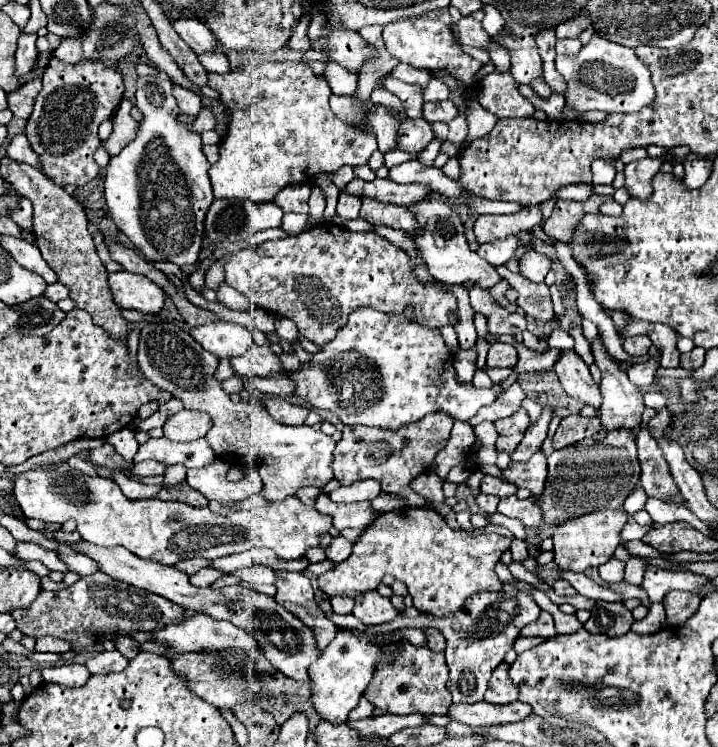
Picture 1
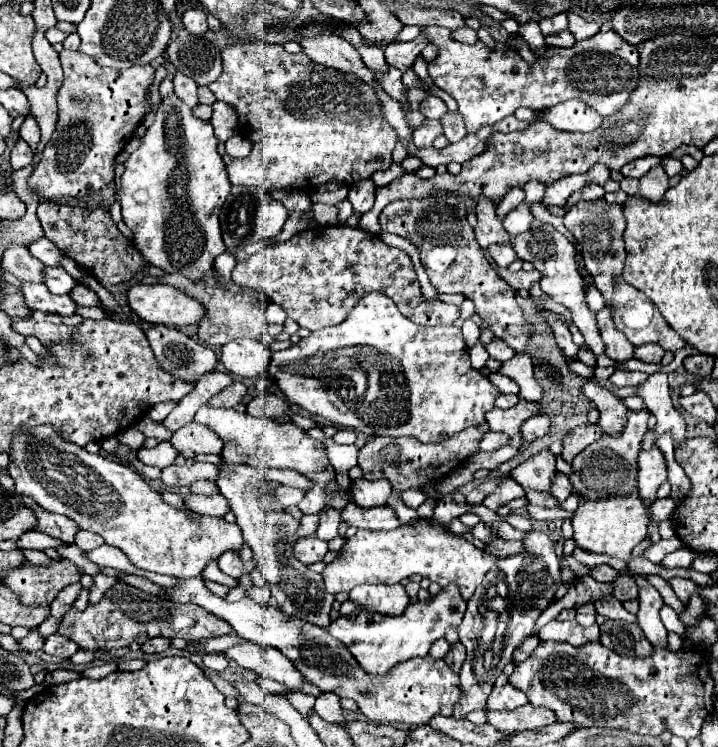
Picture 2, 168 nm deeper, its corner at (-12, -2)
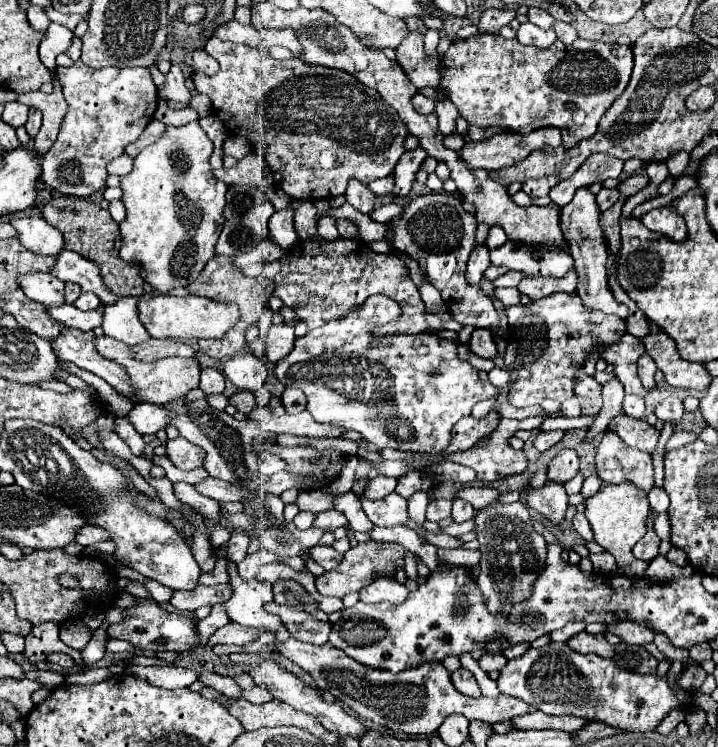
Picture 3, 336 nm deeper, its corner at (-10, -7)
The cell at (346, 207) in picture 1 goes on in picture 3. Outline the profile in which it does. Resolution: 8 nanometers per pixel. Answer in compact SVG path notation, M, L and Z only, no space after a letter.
M352 179L348 189L346 189L346 201L356 207L360 213L372 213L374 203L376 203L376 195L362 185L358 179Z

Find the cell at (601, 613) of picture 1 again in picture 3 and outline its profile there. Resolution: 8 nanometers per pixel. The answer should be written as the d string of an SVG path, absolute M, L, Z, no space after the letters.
M618 643L618 645L614 647L614 651L616 651L614 661L618 663L620 669L630 669L632 673L640 673L640 675L656 673L658 661L656 661L642 645Z

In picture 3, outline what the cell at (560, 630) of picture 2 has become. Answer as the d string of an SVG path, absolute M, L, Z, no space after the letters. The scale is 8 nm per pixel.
M580 631L568 641L568 647L578 653L596 653L602 657L614 657L614 647L604 639L604 635L590 635Z

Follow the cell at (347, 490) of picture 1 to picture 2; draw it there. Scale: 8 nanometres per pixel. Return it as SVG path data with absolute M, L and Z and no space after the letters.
M354 480L350 486L350 494L352 500L364 508L372 508L372 506L380 506L384 504L390 496L392 496L392 484L388 484L388 480Z

